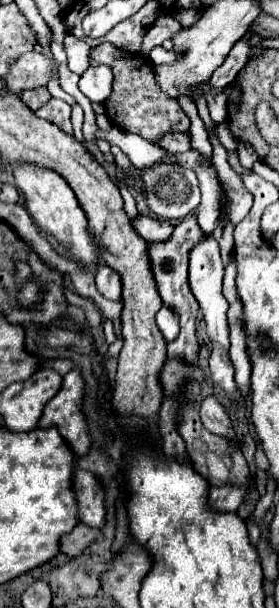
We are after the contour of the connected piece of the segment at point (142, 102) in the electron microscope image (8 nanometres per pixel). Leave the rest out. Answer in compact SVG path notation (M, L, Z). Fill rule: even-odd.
M101 43L91 49L89 53L89 63L91 65L109 65L113 69L115 81L113 81L113 91L109 99L105 101L105 115L111 119L111 125L127 129L131 133L141 135L149 143L161 141L165 133L173 131L189 131L189 117L183 113L179 103L165 95L155 81L155 69L149 57L143 55L123 55L123 49L115 47L113 43Z

